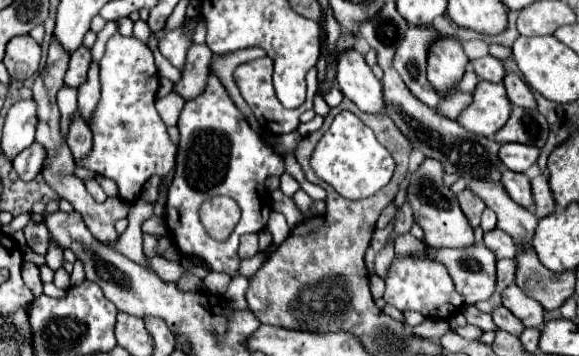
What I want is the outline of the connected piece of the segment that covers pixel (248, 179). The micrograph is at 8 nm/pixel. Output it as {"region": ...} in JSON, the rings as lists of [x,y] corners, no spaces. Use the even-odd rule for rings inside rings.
{"region":[[[209,72],[207,88],[201,96],[189,100],[179,116],[179,148],[173,184],[167,200],[167,228],[181,254],[199,256],[211,270],[237,276],[239,270],[239,236],[247,232],[259,232],[266,227],[272,208],[261,196],[267,196],[265,181],[269,176],[281,176],[281,156],[265,142],[243,118],[221,80]],[[209,196],[231,196],[241,208],[241,220],[225,242],[213,240],[199,220],[199,206]]]}

